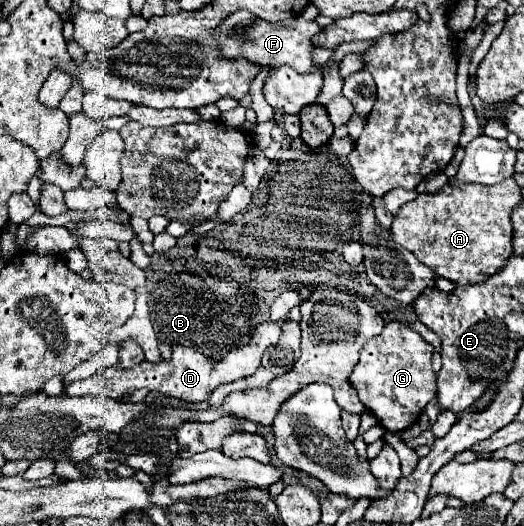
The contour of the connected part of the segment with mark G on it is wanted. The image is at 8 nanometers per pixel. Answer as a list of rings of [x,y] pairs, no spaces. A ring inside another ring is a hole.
[[[399,320],[387,322],[379,336],[363,344],[359,362],[351,374],[351,386],[357,390],[363,406],[371,410],[385,430],[403,432],[413,426],[423,414],[427,402],[435,398],[437,382],[431,368],[431,354],[431,344]]]

